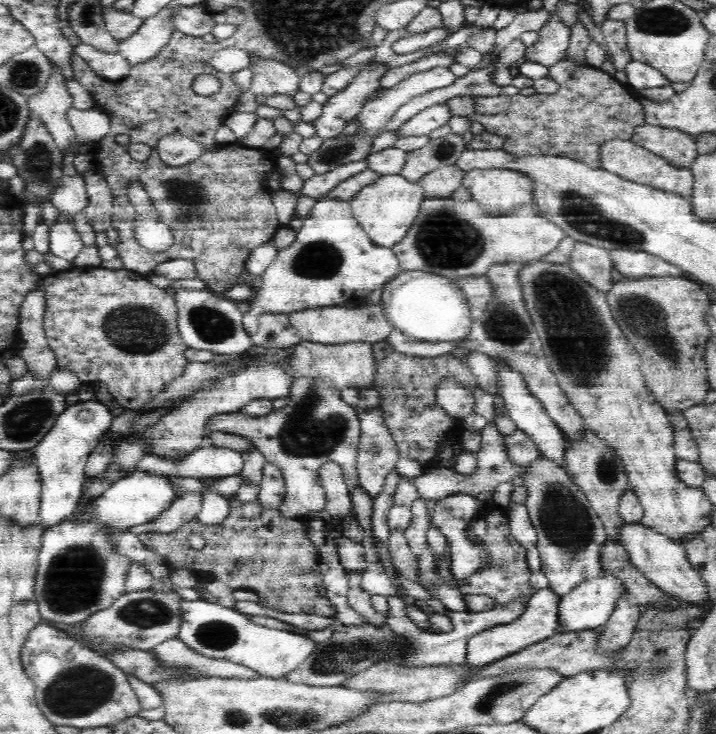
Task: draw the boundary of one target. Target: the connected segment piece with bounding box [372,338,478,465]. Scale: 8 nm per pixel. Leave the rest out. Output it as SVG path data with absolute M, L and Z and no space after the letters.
M387 338L373 342L372 346L376 367L372 386L382 391L383 398L387 399L383 402L381 415L397 442L401 456L415 457L426 465L432 460L436 446L457 422L439 405L435 392L440 378L453 376L462 382L463 386L476 384L478 379L467 364L462 364L452 353L434 356L408 355L396 350Z

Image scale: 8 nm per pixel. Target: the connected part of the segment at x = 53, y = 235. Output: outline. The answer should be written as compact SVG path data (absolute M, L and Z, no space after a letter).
M56 206L59 211L56 222L52 224L49 233L49 248L54 256L60 256L68 261L73 261L79 252L84 248L83 235L76 231L75 216L72 212L60 211L60 208Z

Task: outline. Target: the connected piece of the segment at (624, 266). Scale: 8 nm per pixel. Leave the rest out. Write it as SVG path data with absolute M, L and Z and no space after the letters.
M622 249L611 250L609 253L613 267L625 280L686 276L680 266L644 251Z

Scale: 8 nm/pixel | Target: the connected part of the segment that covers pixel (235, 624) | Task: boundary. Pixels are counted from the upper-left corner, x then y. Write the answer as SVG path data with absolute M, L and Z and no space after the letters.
M212 601L184 602L185 617L179 640L192 652L208 657L214 661L228 661L266 678L287 678L300 668L300 664L314 652L315 645L304 636L266 628L254 624L247 616L236 611L214 604Z

